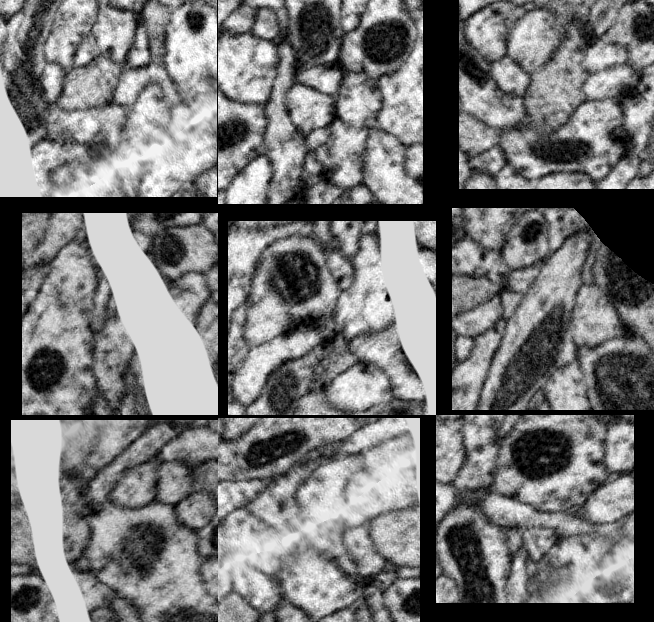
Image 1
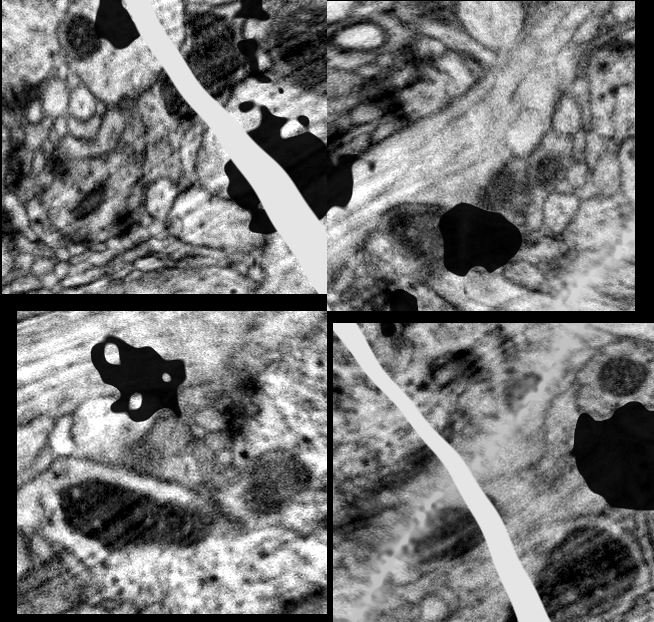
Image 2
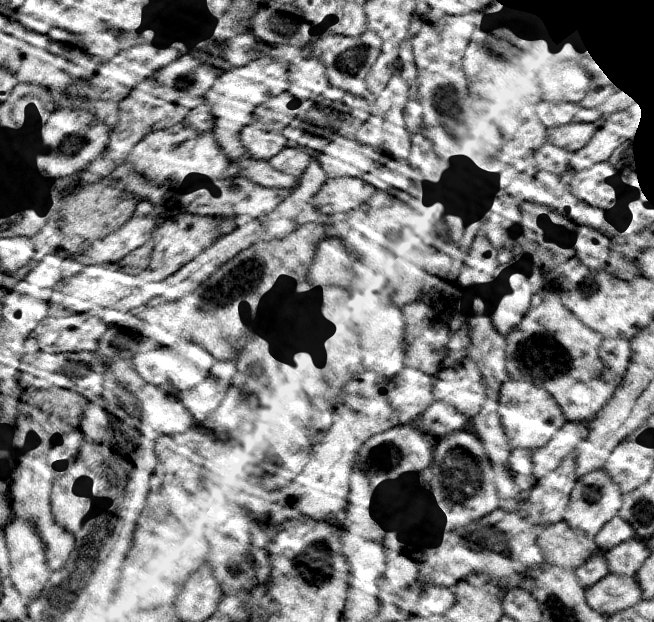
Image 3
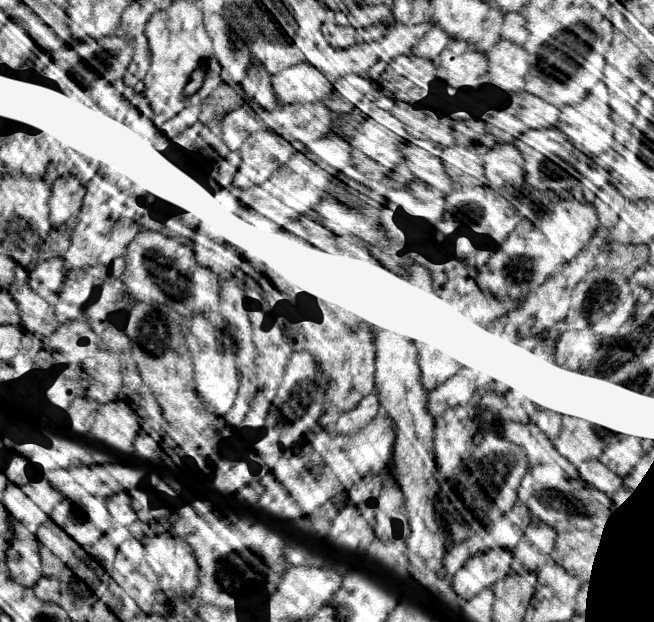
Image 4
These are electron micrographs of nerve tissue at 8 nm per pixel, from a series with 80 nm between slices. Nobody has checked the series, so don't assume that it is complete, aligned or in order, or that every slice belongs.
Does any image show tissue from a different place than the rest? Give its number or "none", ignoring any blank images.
2

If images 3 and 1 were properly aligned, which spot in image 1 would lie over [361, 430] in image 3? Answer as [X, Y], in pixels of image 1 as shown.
[403, 75]

